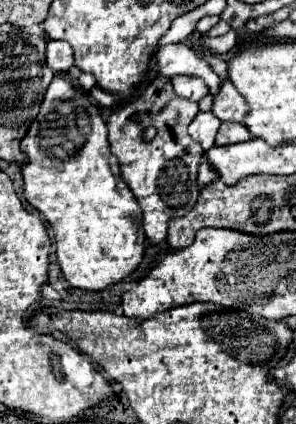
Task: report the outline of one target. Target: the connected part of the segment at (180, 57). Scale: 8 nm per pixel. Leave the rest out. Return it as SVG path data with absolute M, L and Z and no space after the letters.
M170 44L170 46L158 48L154 58L154 68L158 74L168 78L176 74L202 78L208 84L212 94L216 94L220 86L220 78L212 72L212 68L204 60L200 60L186 44Z

